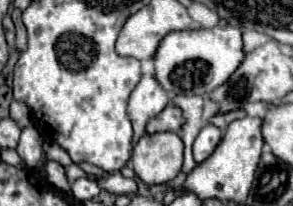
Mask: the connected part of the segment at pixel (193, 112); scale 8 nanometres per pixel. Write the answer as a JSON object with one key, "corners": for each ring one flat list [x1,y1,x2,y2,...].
{"corners":[[176,96,176,106,180,106,186,114,186,126,182,128,182,142,184,142,184,164,182,172,190,172,196,162,192,158,192,142,202,128,202,96]]}

